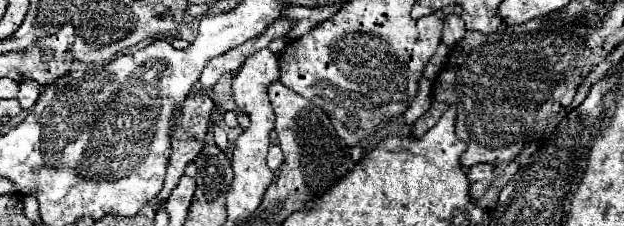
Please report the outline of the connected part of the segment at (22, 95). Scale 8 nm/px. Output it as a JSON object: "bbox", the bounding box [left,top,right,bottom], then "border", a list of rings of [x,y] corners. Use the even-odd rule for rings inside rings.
{"bbox":[18,80,40,110],"border":[[[28,80],[28,82],[22,82],[22,84],[20,84],[18,102],[22,104],[24,110],[30,110],[30,108],[36,104],[38,96],[40,96],[40,84],[38,84],[38,82]]]}

